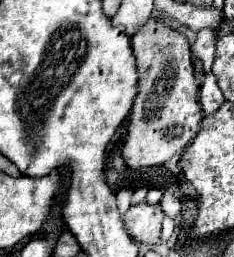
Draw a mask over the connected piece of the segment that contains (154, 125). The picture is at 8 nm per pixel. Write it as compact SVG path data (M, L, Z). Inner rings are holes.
M150 18L134 34L132 52L140 80L138 94L130 110L122 158L130 168L160 166L186 148L186 144L200 130L200 120L204 118L204 110L198 102L198 84L194 80L190 46L184 34L156 22L156 18Z

